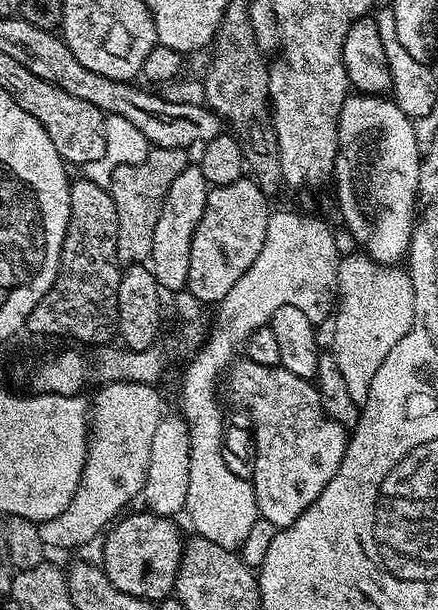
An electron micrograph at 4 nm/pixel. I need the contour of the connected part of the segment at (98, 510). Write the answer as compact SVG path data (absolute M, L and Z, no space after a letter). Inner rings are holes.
M120 380L101 386L97 397L92 397L89 453L79 490L75 490L75 498L71 498L71 506L67 506L63 514L40 521L39 538L43 538L46 549L78 550L91 539L100 537L129 508L128 504L142 495L151 442L163 417L161 396L157 390L151 384Z

